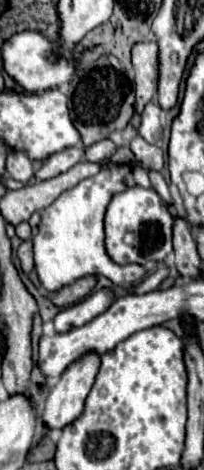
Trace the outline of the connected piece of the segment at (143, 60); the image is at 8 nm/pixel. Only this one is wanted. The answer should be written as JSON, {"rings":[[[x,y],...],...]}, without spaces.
{"rings":[[[134,43],[132,65],[136,71],[136,111],[142,113],[158,85],[158,43]]]}

